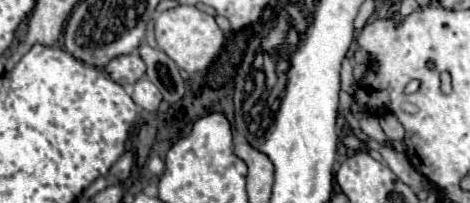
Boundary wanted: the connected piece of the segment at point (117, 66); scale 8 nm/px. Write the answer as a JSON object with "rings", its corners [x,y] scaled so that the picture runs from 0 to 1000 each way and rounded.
{"rings":[[[283,256],[283,266],[253,276],[253,286],[236,296],[223,325],[223,355],[240,404],[266,424],[266,414],[287,414],[296,384],[304,384],[309,325],[304,325],[304,296],[296,286],[296,266]]]}

